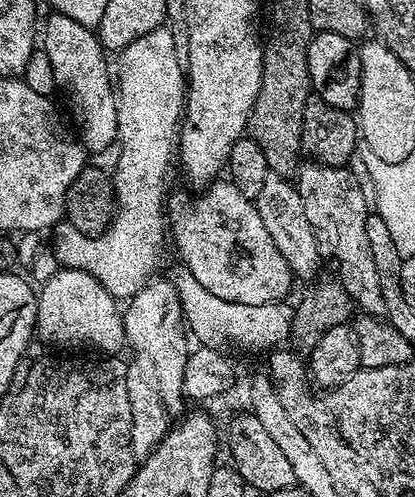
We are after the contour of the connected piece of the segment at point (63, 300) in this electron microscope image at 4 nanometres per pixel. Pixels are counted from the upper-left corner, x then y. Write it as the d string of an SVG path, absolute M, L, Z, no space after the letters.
M57 268L50 280L41 284L36 298L36 333L44 341L52 345L61 345L61 350L76 351L72 349L97 349L100 355L116 355L120 348L126 345L124 339L124 314L116 298L102 287L102 283L86 270Z

